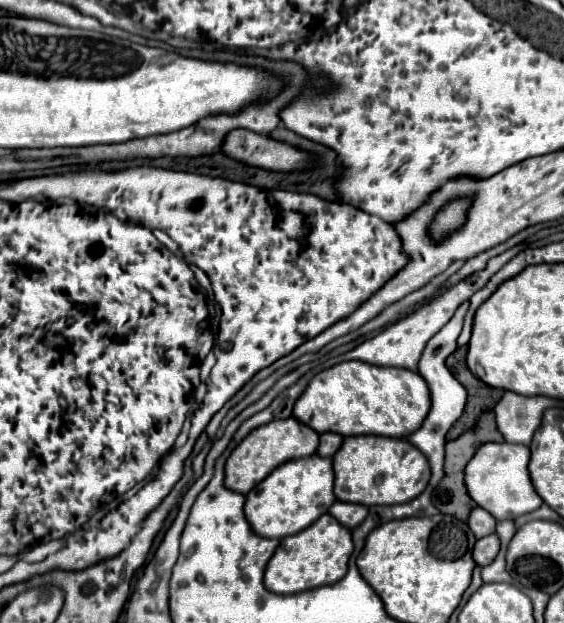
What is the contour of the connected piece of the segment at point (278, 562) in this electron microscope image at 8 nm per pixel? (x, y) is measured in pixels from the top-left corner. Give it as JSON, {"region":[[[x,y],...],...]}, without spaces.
{"region":[[[323,514],[315,524],[299,534],[283,538],[265,570],[265,588],[275,594],[299,594],[317,586],[339,582],[347,574],[347,562],[353,552],[351,532],[341,528],[333,516]]]}

